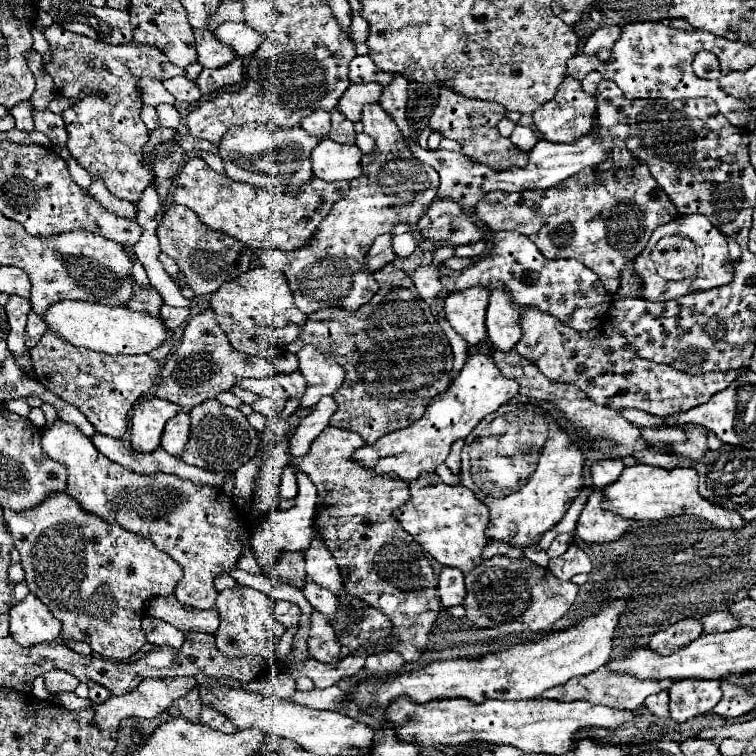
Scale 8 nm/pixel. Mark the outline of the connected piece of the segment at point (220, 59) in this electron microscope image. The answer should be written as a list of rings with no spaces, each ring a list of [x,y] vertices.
[[[197,29],[195,43],[197,43],[197,59],[207,69],[223,67],[235,59],[235,51],[229,45],[223,45],[209,29]]]

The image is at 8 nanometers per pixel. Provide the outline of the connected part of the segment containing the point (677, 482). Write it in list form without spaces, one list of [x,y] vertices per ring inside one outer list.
[[[631,465],[625,467],[621,477],[609,485],[605,491],[605,509],[611,513],[621,515],[623,519],[633,519],[633,521],[661,521],[667,517],[677,517],[677,515],[699,515],[707,521],[711,521],[719,529],[739,529],[743,525],[743,519],[739,513],[723,509],[721,505],[711,505],[707,499],[701,497],[697,489],[697,469],[695,467],[677,467],[675,471],[671,469],[661,469],[661,467],[651,467],[651,465]]]

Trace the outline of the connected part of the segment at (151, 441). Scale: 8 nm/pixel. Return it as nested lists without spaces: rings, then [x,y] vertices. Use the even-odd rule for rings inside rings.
[[[153,397],[143,399],[131,419],[131,449],[137,453],[153,453],[159,449],[161,433],[171,417],[175,417],[181,411],[179,405]]]

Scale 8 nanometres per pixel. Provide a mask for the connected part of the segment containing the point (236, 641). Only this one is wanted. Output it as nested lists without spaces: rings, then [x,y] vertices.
[[[237,585],[231,589],[225,589],[219,593],[215,601],[215,609],[219,613],[219,629],[215,633],[217,637],[217,649],[227,657],[241,657],[241,655],[263,655],[269,657],[277,651],[279,639],[285,633],[285,627],[275,621],[273,613],[273,601],[267,593]]]

